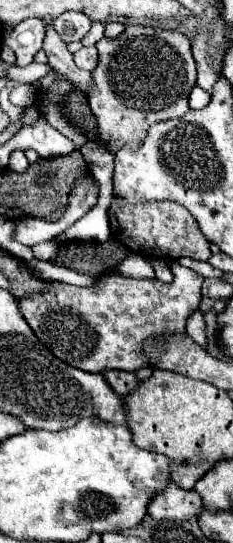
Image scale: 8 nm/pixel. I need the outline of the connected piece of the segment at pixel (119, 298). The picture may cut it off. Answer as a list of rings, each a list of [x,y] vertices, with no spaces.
[[[176,261],[174,282],[169,284],[160,282],[158,278],[154,280],[134,280],[126,278],[114,272],[102,274],[98,278],[96,288],[78,288],[62,282],[54,282],[50,292],[44,294],[34,294],[30,298],[24,298],[18,302],[22,316],[38,336],[38,340],[60,360],[64,360],[70,366],[76,366],[86,372],[104,372],[104,370],[128,370],[136,372],[142,366],[148,366],[146,358],[140,352],[140,346],[148,338],[160,338],[160,334],[176,334],[184,332],[186,328],[186,318],[198,310],[200,306],[200,286],[202,286],[202,276],[196,274]]]

